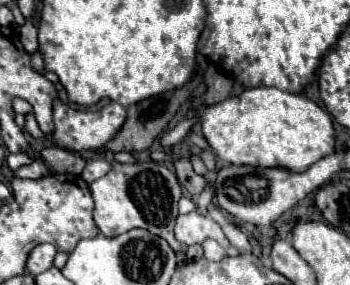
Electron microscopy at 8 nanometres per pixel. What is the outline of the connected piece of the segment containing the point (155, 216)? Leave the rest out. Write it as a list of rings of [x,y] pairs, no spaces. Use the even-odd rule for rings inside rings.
[[[142,161],[136,165],[128,163],[112,163],[112,171],[94,183],[90,183],[92,199],[94,199],[94,223],[98,231],[106,237],[122,235],[130,229],[146,229],[170,243],[170,247],[180,253],[186,251],[176,239],[174,239],[174,221],[178,217],[178,199],[182,195],[176,175],[152,161]]]

